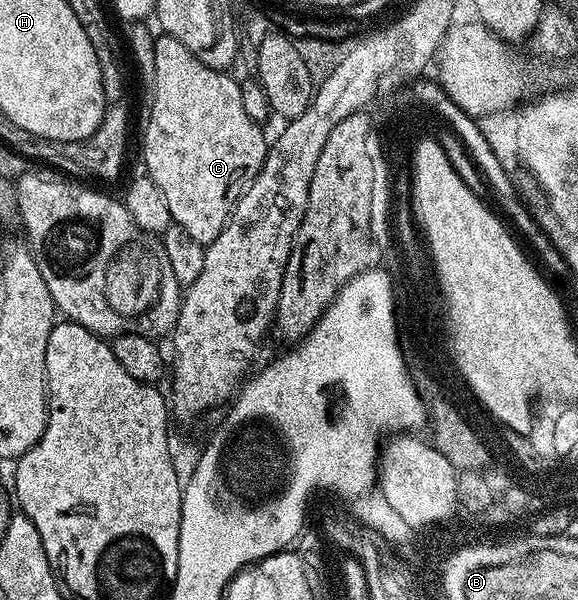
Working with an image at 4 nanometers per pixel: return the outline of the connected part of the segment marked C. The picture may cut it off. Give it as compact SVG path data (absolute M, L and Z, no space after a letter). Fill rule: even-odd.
M160 35L155 42L156 52L156 88L155 95L150 101L151 117L147 120L147 129L143 132L143 164L146 175L151 177L153 182L157 182L157 190L161 190L161 194L165 194L165 203L169 206L169 214L172 221L181 226L181 230L185 230L191 237L197 238L197 242L209 245L213 242L213 238L217 238L217 234L221 234L221 230L227 225L227 220L231 216L231 212L235 209L235 204L247 188L255 180L255 176L261 170L261 166L267 157L269 147L268 137L263 137L263 132L258 123L252 121L241 102L241 90L239 89L240 81L231 77L226 71L219 71L210 68L204 62L198 60L193 53L185 46L181 46L181 42L177 42L177 38L172 36Z

